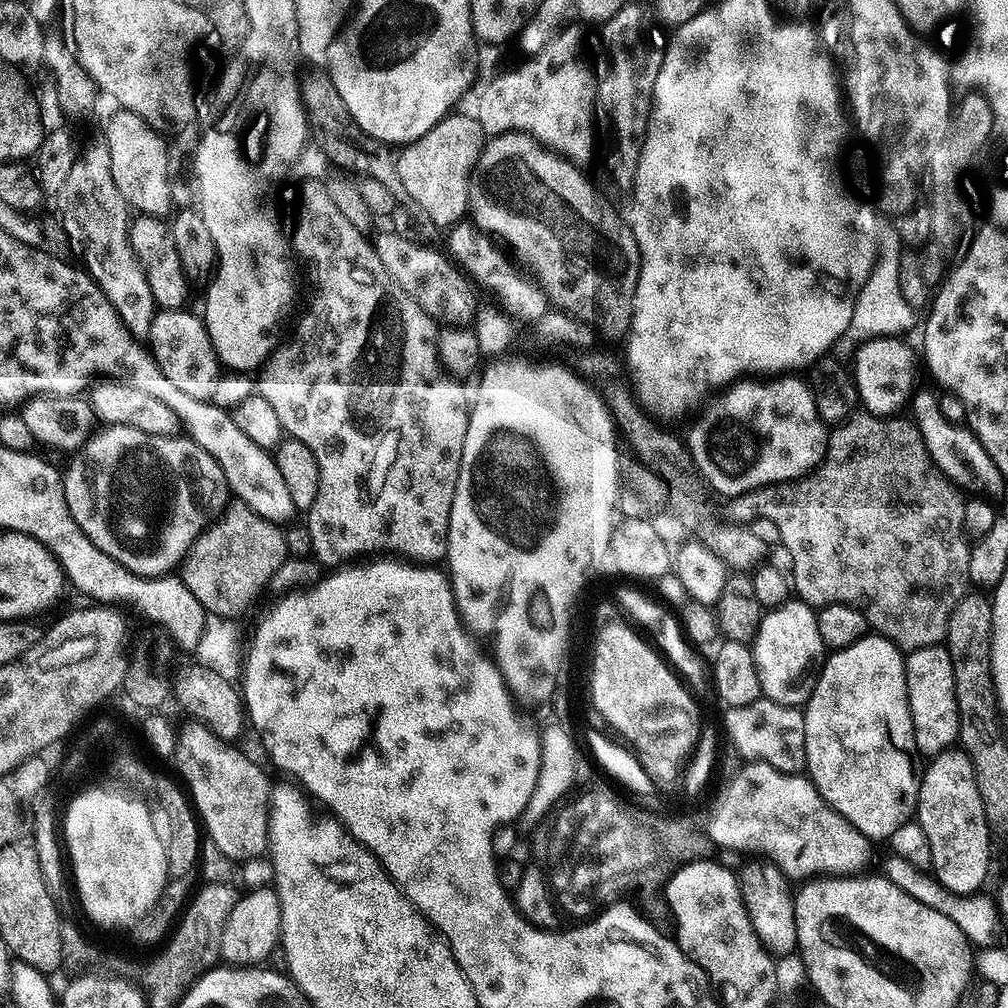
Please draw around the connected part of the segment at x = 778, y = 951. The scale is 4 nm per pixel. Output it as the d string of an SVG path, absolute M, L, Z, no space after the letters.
M752 858L739 869L740 893L742 902L748 911L750 922L754 926L754 934L762 942L762 946L773 957L788 956L797 951L798 926L794 914L794 888L784 871L777 864L769 864L763 858Z

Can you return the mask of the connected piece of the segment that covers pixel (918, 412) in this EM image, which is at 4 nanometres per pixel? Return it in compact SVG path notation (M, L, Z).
M917 391L911 397L911 408L911 419L922 434L922 442L926 442L926 450L930 458L951 484L955 484L965 493L983 494L988 498L993 498L992 496L998 495L1003 488L1006 488L1006 481L1002 478L998 466L994 466L994 458L986 454L982 442L978 442L975 434L964 424L946 422L946 418L938 410L938 399L935 395L931 396L928 392Z

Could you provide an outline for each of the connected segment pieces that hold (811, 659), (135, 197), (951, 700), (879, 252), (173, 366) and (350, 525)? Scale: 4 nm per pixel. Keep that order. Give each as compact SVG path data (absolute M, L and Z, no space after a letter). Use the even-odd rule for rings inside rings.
M790 598L782 606L765 611L760 617L760 625L756 631L756 639L752 641L752 657L754 666L758 670L758 682L763 699L773 700L782 706L800 708L807 704L810 694L816 685L816 679L820 676L820 667L826 659L826 649L822 642L822 634L818 634L818 622L816 621L817 609L804 603L799 598Z
M117 109L114 116L114 124L118 128L111 130L108 141L110 143L110 158L112 175L114 182L117 183L118 190L121 191L122 196L126 198L128 205L137 213L143 215L158 216L161 218L167 217L172 206L172 196L174 196L174 186L166 186L166 156L164 156L164 146L162 143L166 141L165 135L151 126L146 132L147 121L141 118L140 115L134 114L133 111L126 111L124 109Z
M943 643L922 646L905 655L904 669L917 753L924 758L937 756L960 739L958 698L954 690L954 666L950 662L950 654Z
M874 211L872 214L873 235L875 244L875 263L873 264L868 278L860 289L857 289L853 297L850 324L845 332L845 341L859 344L878 338L880 336L897 337L904 334L916 322L915 309L911 308L902 298L899 288L898 268L899 258L904 251L900 232L897 224L885 213Z
M162 308L157 311L149 323L146 333L146 347L155 360L160 372L193 398L207 400L210 386L218 375L216 351L204 329L203 319L189 310L179 308ZM148 339L148 340L147 340ZM217 368L217 369L216 369Z
M308 180L301 186L300 213L296 216L296 229L291 229L290 232L290 243L295 259L299 263L301 260L308 271L308 280L312 283L312 297L309 298L292 337L281 344L279 341L263 361L258 372L260 377L256 376L254 380L255 391L274 408L281 429L291 439L302 442L302 446L310 450L318 466L318 488L312 505L306 509L306 527L312 543L311 555L317 565L344 566L357 558L368 558L373 554L391 554L393 557L403 558L421 566L432 566L443 561L448 550L448 511L452 505L458 466L462 458L462 442L468 425L470 400L469 397L464 397L464 388L460 385L463 383L442 374L438 367L434 343L438 335L437 325L412 301L412 297L407 296L392 281L390 274L384 272L375 247L356 229L356 224L357 221L353 217L338 210L325 181Z

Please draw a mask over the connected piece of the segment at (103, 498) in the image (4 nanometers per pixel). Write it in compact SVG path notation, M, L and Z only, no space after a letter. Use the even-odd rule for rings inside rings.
M126 425L104 426L71 453L69 460L62 479L64 501L74 522L102 554L139 576L167 576L179 569L193 542L230 500L228 483L214 458L184 434L159 436Z

